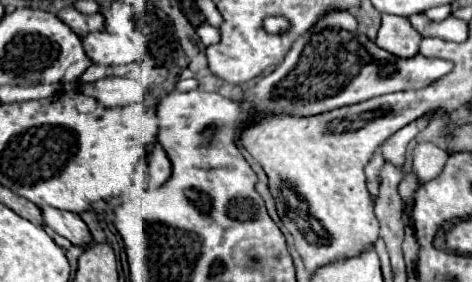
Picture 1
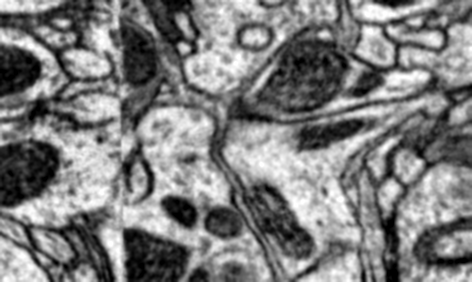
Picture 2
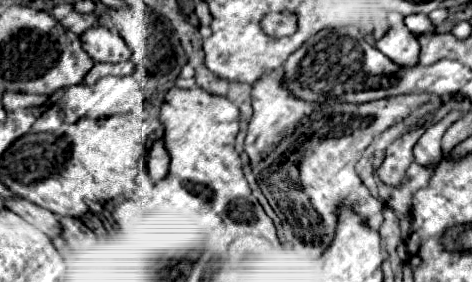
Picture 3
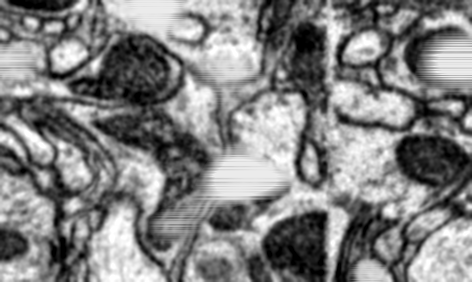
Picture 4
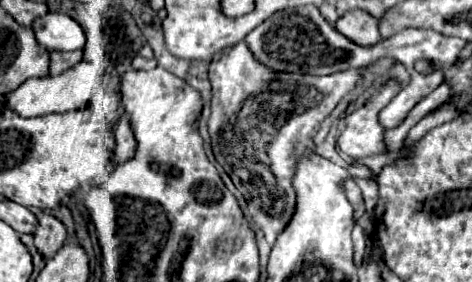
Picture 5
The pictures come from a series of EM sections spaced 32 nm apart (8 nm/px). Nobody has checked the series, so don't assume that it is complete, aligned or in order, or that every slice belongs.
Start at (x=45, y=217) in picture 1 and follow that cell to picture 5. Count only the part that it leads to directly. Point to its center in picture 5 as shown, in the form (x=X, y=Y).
(x=50, y=237)

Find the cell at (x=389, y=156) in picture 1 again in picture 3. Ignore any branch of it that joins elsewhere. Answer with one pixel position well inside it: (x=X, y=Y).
(x=399, y=155)

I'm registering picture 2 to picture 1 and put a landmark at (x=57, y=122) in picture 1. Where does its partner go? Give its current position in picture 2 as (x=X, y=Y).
(x=36, y=139)

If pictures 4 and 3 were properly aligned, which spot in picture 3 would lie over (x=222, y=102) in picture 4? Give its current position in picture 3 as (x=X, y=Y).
(x=246, y=98)

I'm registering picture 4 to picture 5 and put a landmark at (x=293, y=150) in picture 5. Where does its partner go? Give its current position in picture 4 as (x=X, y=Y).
(x=140, y=179)

